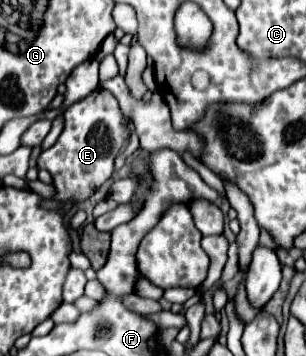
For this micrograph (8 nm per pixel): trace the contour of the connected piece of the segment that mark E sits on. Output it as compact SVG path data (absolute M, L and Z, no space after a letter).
M92 91L84 99L76 101L64 113L64 131L60 133L54 147L46 149L38 157L38 169L46 169L54 177L56 199L74 199L76 203L88 199L102 183L112 177L114 159L128 139L118 101L108 91Z

